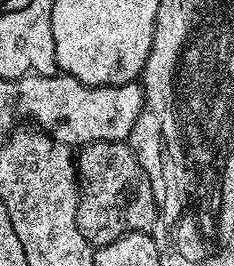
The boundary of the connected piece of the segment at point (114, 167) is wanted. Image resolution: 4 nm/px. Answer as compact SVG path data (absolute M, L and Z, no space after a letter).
M95 141L83 146L75 158L78 170L76 222L94 247L109 245L127 233L147 233L156 225L156 200L142 163L123 141Z

